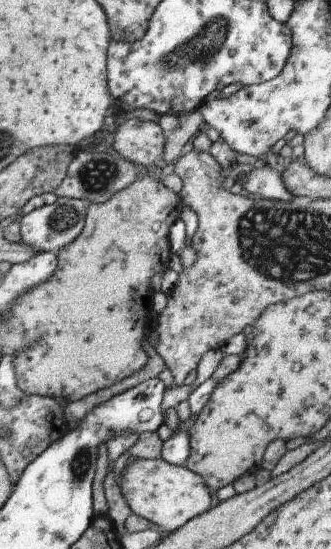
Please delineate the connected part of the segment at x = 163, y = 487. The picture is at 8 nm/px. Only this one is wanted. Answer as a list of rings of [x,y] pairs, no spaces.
[[[162,457],[157,459],[139,458],[126,465],[119,480],[123,499],[135,515],[144,517],[162,527],[163,531],[174,532],[196,515],[211,509],[212,491],[203,478],[185,466],[174,466]]]

